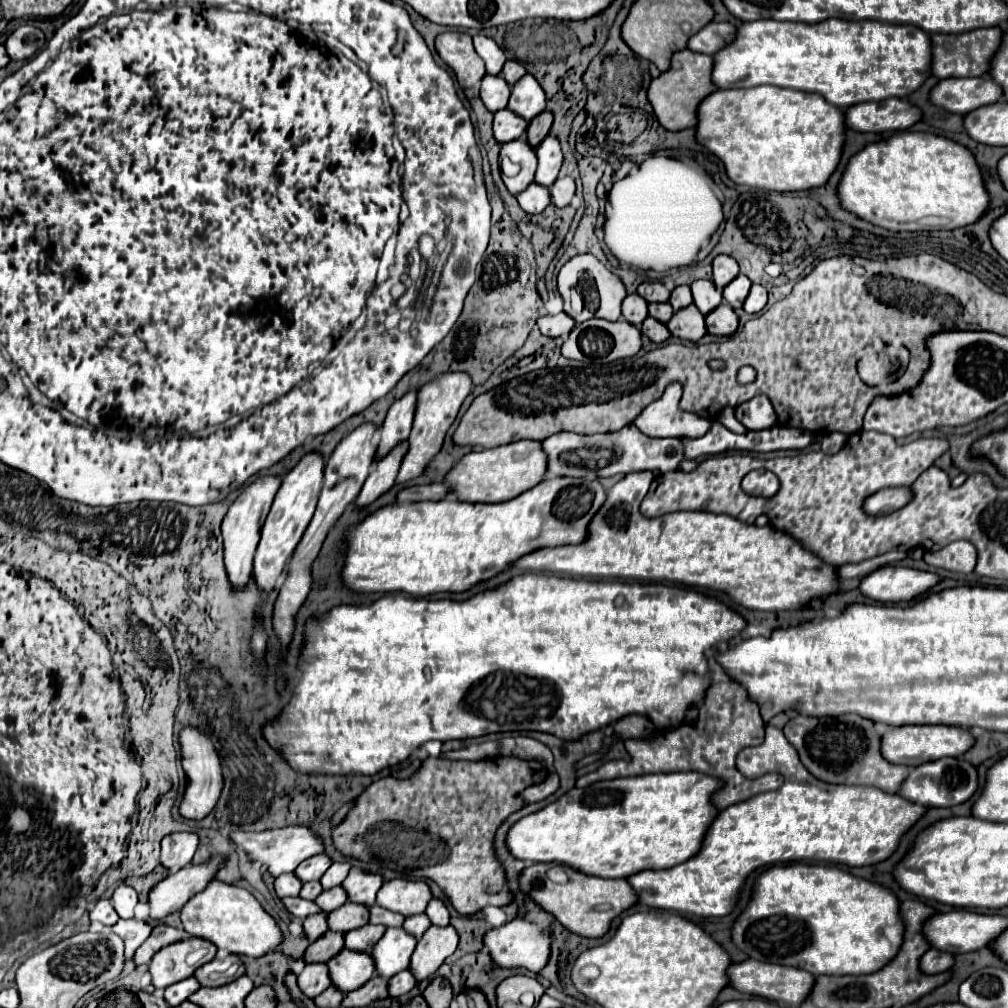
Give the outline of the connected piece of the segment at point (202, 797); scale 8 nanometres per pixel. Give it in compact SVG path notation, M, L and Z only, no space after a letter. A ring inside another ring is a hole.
M191 728L181 730L181 754L183 754L183 770L185 770L189 782L187 782L187 790L185 790L179 810L181 810L181 816L185 816L185 818L201 820L213 810L213 806L217 804L217 798L221 794L221 788L223 788L221 762L217 760L213 742L205 740L205 736L201 736L201 732L193 732Z

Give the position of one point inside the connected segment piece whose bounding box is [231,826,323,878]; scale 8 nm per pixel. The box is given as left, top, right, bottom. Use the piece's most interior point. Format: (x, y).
(280, 851)

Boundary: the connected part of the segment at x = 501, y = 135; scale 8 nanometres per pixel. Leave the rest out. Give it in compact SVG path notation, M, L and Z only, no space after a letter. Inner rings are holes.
M507 108L503 112L495 112L495 120L493 120L493 136L499 144L505 144L505 142L511 142L511 140L519 140L523 138L527 130L527 122L509 112Z

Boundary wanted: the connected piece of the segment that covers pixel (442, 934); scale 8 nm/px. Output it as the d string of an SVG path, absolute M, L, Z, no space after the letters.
M431 926L417 942L409 962L409 970L415 976L415 980L423 982L429 976L433 976L439 970L439 966L445 962L445 958L449 958L455 952L457 942L459 936L453 926L445 926L445 928Z

